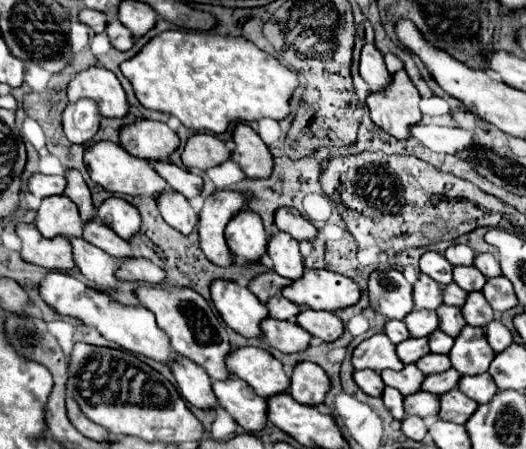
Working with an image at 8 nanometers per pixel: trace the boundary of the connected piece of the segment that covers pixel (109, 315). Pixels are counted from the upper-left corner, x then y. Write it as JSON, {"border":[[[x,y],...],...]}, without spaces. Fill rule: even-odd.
{"border":[[[49,272],[47,278],[43,280],[39,292],[41,292],[43,300],[51,308],[55,308],[61,316],[73,316],[73,318],[79,318],[87,326],[95,326],[107,340],[119,344],[127,352],[143,354],[161,364],[173,364],[179,360],[179,354],[169,344],[169,336],[157,326],[153,312],[147,308],[123,306],[123,304],[111,300],[109,294],[91,290],[91,288],[83,286],[83,282],[79,282],[77,278],[71,278],[69,274],[61,274],[61,272]]]}

